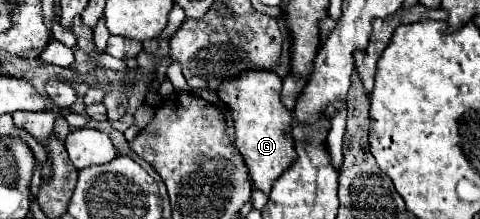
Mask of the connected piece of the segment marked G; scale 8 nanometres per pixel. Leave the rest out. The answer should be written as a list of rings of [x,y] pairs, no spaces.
[[[245,72],[237,80],[227,80],[217,90],[219,98],[233,112],[235,146],[241,152],[253,186],[269,196],[273,182],[297,160],[291,136],[293,114],[281,104],[281,78],[275,72]]]

